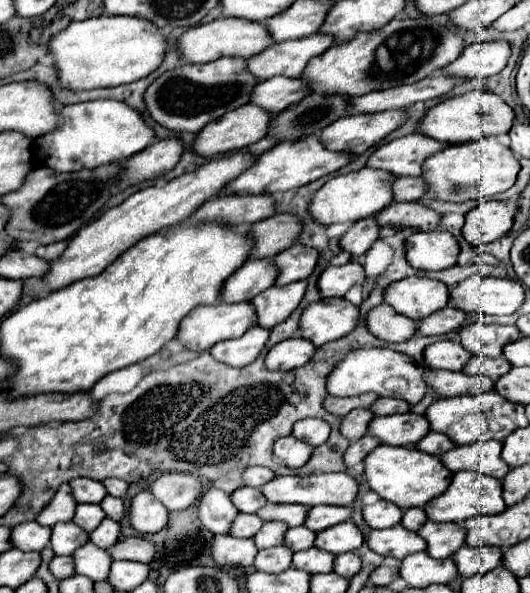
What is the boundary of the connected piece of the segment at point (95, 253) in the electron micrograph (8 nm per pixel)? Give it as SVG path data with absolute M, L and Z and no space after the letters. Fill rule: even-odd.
M234 153L230 157L214 159L202 167L198 167L196 171L184 173L182 177L176 177L162 187L154 185L154 187L146 187L146 189L134 193L122 205L104 211L96 221L84 225L70 239L64 253L58 259L50 261L48 273L44 273L42 277L34 277L34 279L24 281L24 295L40 297L44 293L52 293L52 291L58 291L66 285L72 285L80 279L100 275L116 257L120 257L128 247L132 247L140 239L154 235L166 227L178 225L186 217L190 217L190 213L194 213L194 209L198 205L202 205L202 201L216 197L216 193L222 189L222 185L226 185L226 181L234 179L242 169L252 165L254 159L256 159L254 155ZM56 277L62 285L56 285Z

